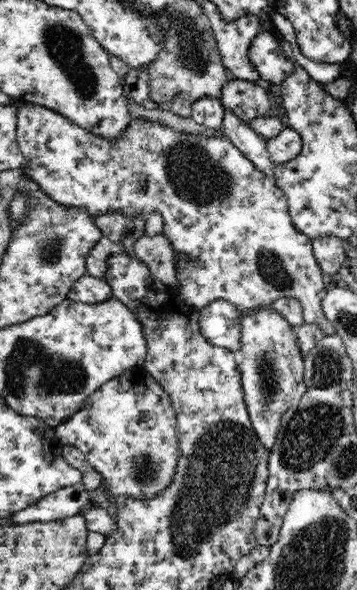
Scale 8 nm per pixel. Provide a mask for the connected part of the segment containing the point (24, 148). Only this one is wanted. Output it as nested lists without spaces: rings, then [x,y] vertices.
[[[24,103],[19,106],[18,110],[16,139],[19,151],[21,151],[22,156],[28,162],[23,173],[37,182],[41,190],[45,194],[49,194],[49,197],[57,204],[66,207],[83,208],[87,210],[91,218],[117,212],[121,213],[123,217],[131,217],[134,221],[139,217],[143,217],[143,220],[145,220],[146,216],[151,213],[159,213],[163,217],[163,235],[169,239],[173,249],[174,273],[179,284],[179,295],[183,299],[184,304],[200,310],[214,300],[223,299],[235,305],[237,312],[245,314],[249,313],[249,310],[264,309],[265,306],[270,306],[278,298],[295,298],[303,307],[304,323],[317,326],[323,332],[323,337],[332,336],[336,333],[333,324],[327,320],[321,310],[321,294],[329,286],[329,282],[325,279],[315,254],[313,254],[312,240],[295,229],[295,225],[291,222],[291,217],[288,213],[288,198],[276,185],[276,182],[270,179],[263,171],[257,170],[257,167],[248,158],[245,158],[245,155],[224,134],[218,132],[218,135],[208,136],[203,133],[180,132],[168,125],[151,121],[147,118],[134,118],[132,122],[129,122],[129,126],[125,128],[121,137],[103,138],[77,126],[69,118],[59,114],[57,111],[49,110],[44,106],[36,104]]]

